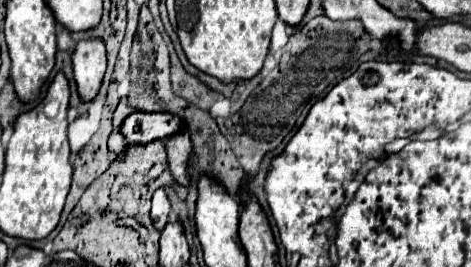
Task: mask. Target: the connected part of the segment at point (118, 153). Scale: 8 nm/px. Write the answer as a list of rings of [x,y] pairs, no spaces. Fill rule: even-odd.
[[[114,129],[108,137],[108,151],[114,155],[114,161],[122,161],[126,157],[126,149],[128,149],[128,141],[120,133],[120,129]]]

